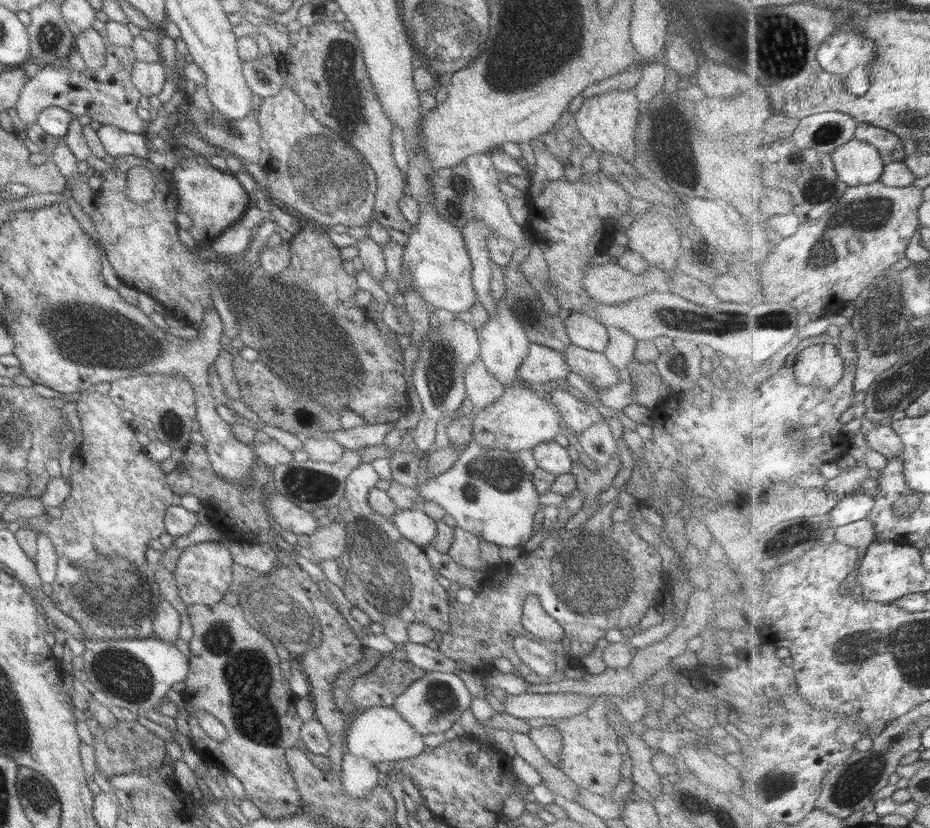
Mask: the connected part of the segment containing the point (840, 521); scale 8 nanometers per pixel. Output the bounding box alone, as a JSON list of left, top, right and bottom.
[829,491,876,528]

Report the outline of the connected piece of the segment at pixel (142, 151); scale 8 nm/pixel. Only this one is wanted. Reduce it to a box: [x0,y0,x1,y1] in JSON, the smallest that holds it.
[96,125,150,159]

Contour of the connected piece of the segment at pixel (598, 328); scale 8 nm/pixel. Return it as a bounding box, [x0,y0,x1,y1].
[563,313,607,353]

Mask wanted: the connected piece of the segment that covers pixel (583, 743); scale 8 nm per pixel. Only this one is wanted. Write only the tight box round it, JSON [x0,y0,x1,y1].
[554,697,621,797]

